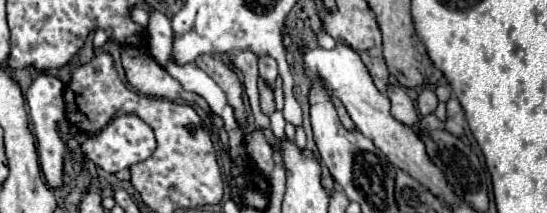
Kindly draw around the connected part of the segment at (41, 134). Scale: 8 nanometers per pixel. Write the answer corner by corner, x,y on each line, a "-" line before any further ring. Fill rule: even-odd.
40,73
38,79
34,79
34,83
30,85
28,93
26,93
26,103
30,107
30,119
34,123
34,137
36,137
36,149
38,149
38,157
40,157
40,167
44,173
44,179
48,183
50,189
62,189
64,187
64,153
66,153
66,143
60,137
58,131
58,123
66,119
66,105
62,99
62,91
64,91
64,83
54,77
52,73

